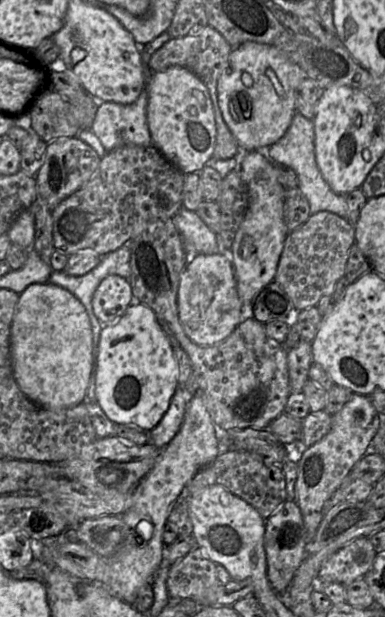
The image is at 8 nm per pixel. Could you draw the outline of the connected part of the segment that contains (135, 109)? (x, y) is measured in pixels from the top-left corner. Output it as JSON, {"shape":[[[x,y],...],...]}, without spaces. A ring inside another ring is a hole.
{"shape":[[[165,31],[154,40],[144,45],[144,48],[140,51],[143,66],[143,89],[139,97],[130,104],[119,104],[115,102],[100,103],[90,129],[81,129],[76,134],[75,137],[89,145],[100,158],[107,152],[125,144],[139,146],[153,145],[147,123],[149,84],[153,75],[153,71],[149,67],[149,60],[152,54],[170,39],[170,35]]]}

